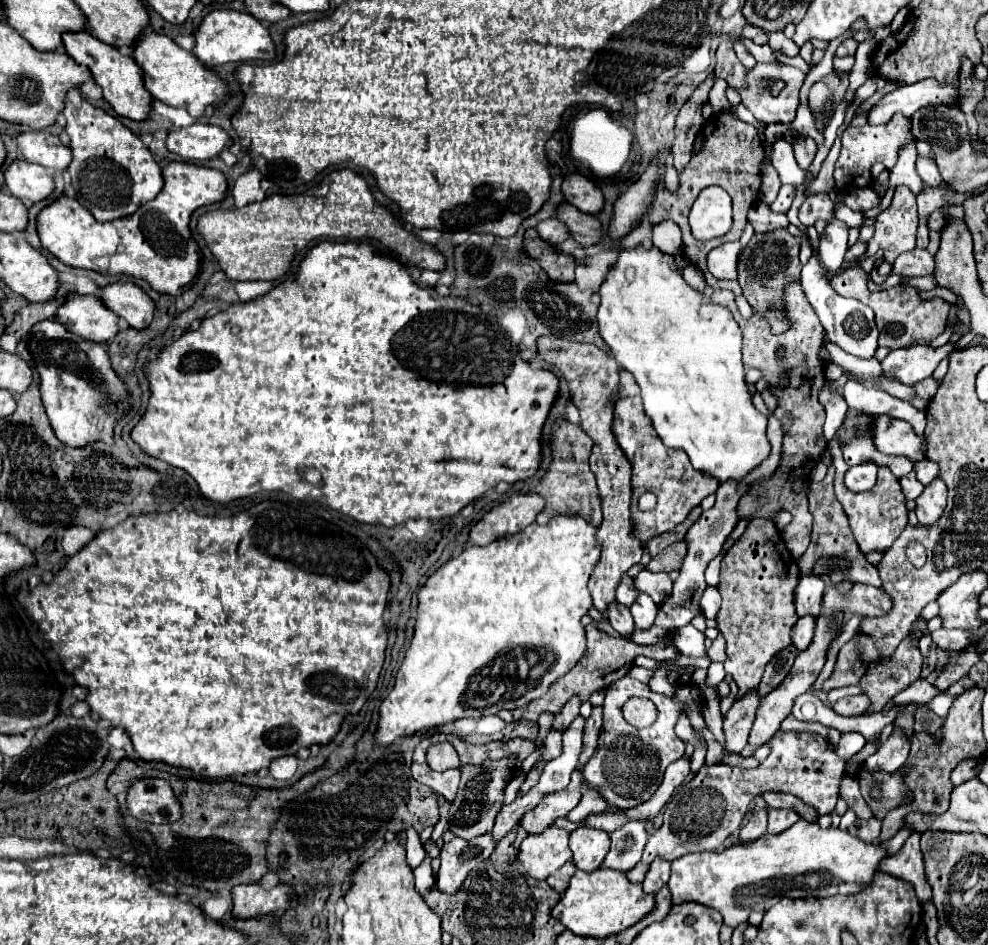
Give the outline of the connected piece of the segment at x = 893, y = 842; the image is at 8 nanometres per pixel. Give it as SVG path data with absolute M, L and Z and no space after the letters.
M903 827L893 838L881 844L890 854L898 852L906 839L913 833L910 827Z

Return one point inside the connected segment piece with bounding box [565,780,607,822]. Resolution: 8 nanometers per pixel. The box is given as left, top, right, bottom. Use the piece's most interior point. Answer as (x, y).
(591, 803)

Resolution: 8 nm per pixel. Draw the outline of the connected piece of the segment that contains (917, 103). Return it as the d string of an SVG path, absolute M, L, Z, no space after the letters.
M921 80L915 84L899 86L897 90L883 96L883 100L867 114L869 124L885 124L895 112L911 116L915 110L927 104L955 104L959 106L959 90L955 86L937 84L935 80Z

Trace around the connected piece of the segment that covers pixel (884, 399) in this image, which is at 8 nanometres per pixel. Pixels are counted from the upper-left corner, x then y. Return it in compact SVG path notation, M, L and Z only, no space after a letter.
M847 380L843 386L843 398L849 404L851 410L863 412L863 414L887 414L893 418L907 420L915 434L923 434L925 430L925 414L913 408L909 402L899 400L875 386L867 386L865 382Z

